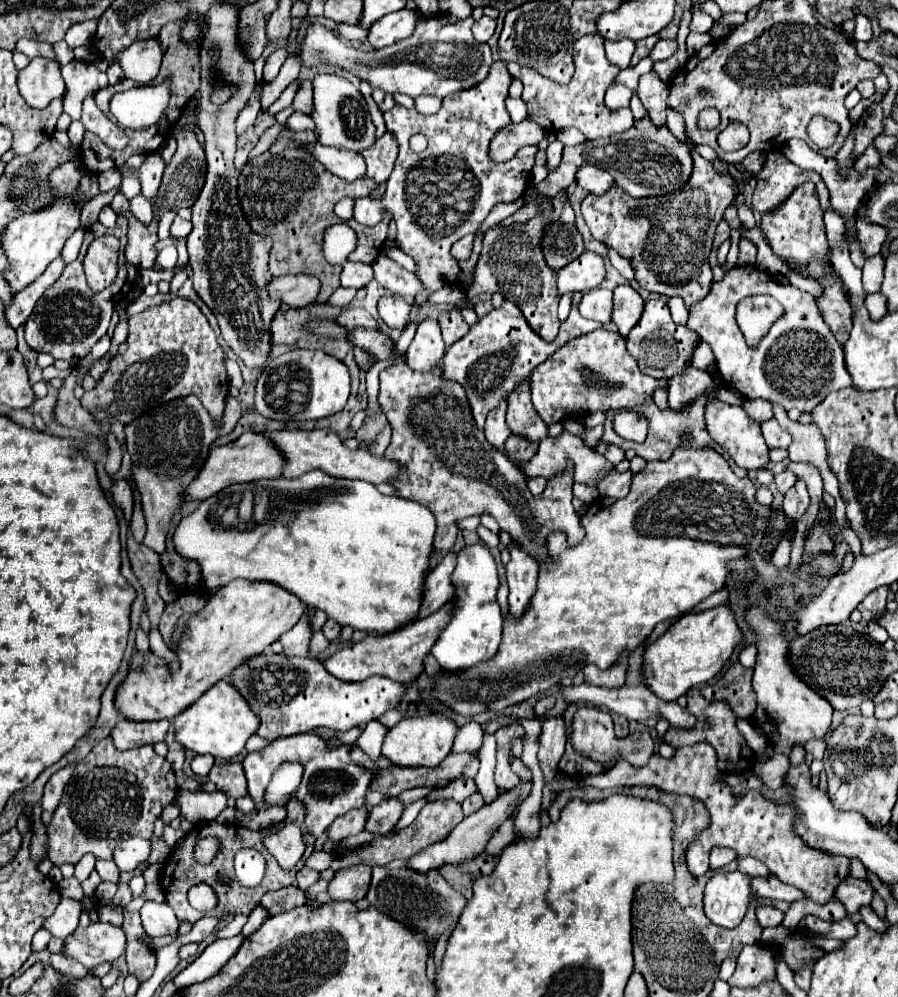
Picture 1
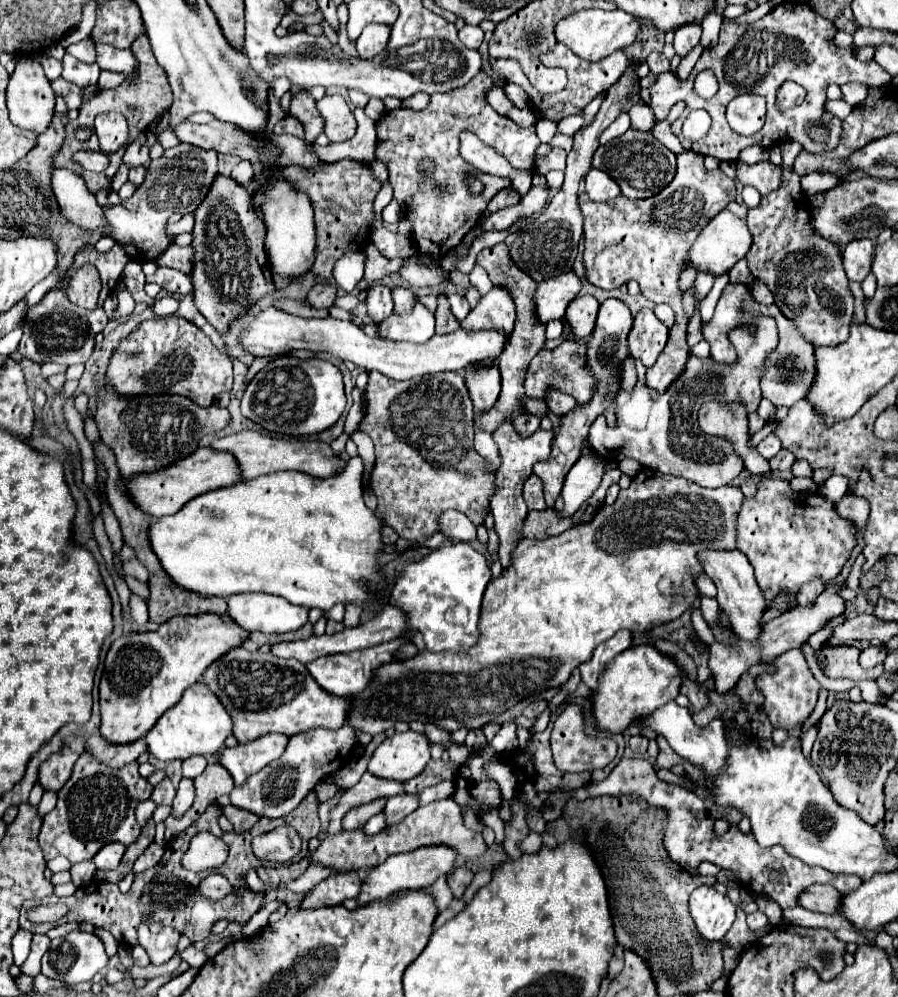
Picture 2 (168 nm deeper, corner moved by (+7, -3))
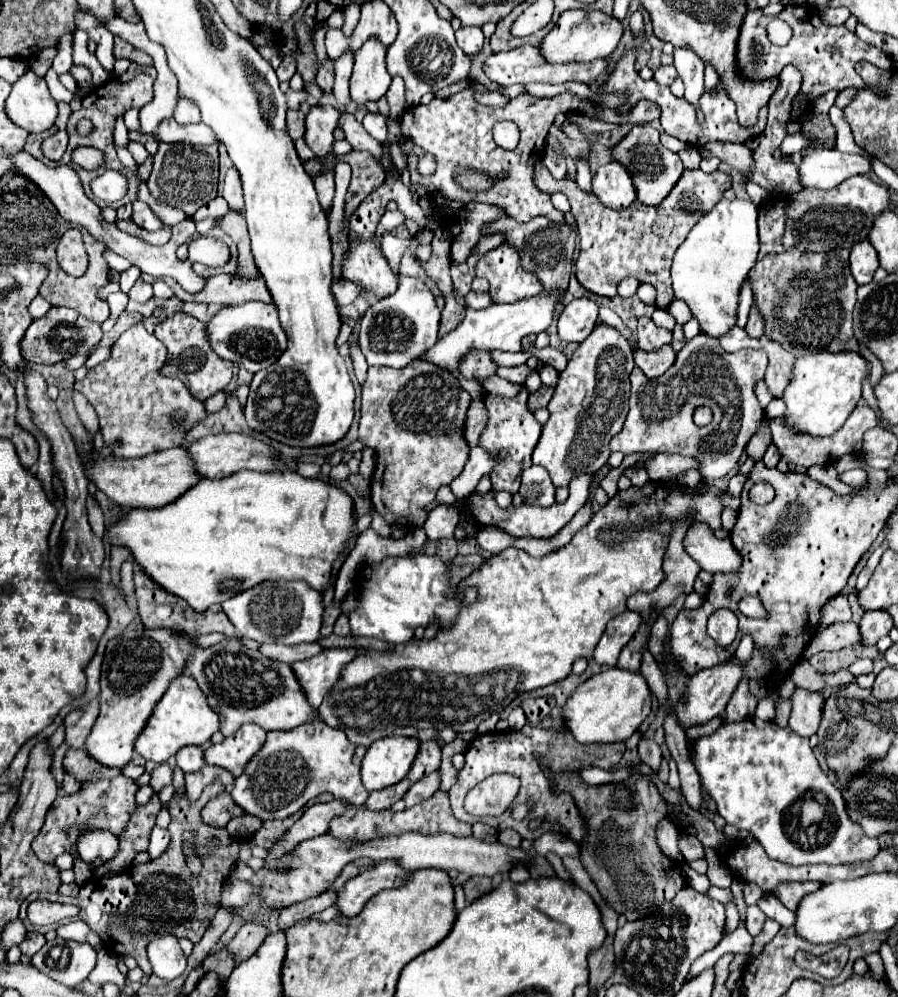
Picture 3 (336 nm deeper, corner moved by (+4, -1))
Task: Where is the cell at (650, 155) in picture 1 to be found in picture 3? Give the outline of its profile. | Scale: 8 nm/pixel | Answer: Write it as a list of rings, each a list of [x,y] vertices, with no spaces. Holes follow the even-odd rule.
[[[652,125],[632,127],[632,131],[612,149],[612,157],[628,169],[632,163],[632,179],[638,189],[638,201],[644,205],[650,205],[650,207],[660,205],[668,197],[668,193],[674,189],[674,185],[678,183],[678,179],[682,177],[682,171],[684,171],[680,157],[676,153],[668,151],[660,143],[660,133]]]

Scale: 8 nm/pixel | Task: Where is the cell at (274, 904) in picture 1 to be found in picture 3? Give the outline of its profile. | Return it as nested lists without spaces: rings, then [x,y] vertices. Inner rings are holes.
[[[242,925],[240,931],[236,933],[236,937],[228,943],[228,951],[234,955],[234,967],[236,963],[242,963],[244,959],[254,955],[254,949],[260,947],[262,939],[266,937],[266,927],[262,925]]]

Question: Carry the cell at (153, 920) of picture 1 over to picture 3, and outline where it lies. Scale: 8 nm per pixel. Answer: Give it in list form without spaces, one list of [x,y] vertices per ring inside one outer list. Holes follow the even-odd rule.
[[[170,935],[150,941],[148,959],[152,963],[154,975],[166,981],[180,977],[186,969],[186,957],[178,945],[178,939],[170,939]]]

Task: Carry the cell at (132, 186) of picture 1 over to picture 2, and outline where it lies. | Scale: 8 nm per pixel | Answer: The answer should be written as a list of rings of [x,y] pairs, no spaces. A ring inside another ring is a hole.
[[[147,131],[147,133],[139,135],[135,141],[131,141],[127,145],[127,151],[125,151],[125,157],[123,157],[127,169],[135,169],[139,165],[145,165],[145,161],[151,161],[149,149],[151,149],[153,143],[155,143],[155,135],[151,131]]]

